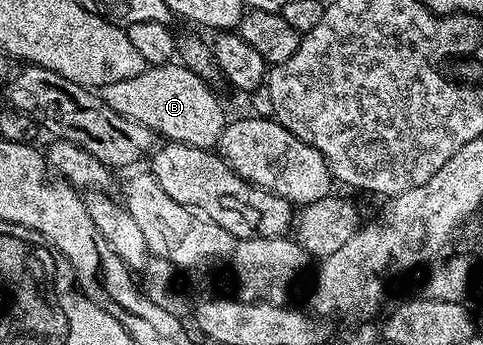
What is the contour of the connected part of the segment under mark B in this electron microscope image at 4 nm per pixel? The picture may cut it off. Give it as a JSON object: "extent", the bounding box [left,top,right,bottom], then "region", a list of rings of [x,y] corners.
{"extent":[98,62,226,150],"region":[[[173,62],[148,66],[134,78],[110,82],[110,86],[99,89],[98,95],[110,110],[146,126],[165,141],[212,150],[219,145],[226,115],[219,98],[208,88],[189,68]]]}

